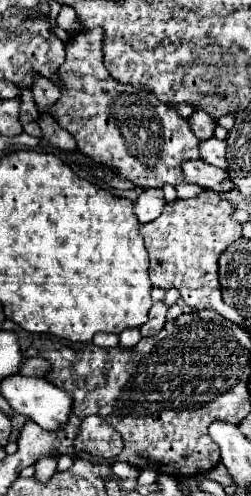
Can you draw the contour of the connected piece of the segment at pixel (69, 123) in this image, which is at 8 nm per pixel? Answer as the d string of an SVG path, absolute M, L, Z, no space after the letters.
M94 29L90 33L82 31L76 39L72 39L66 45L66 61L60 67L60 79L64 83L60 101L52 107L54 119L60 123L62 129L66 129L70 135L74 135L78 151L90 157L96 165L114 167L114 171L134 183L140 189L162 189L166 183L176 185L184 181L182 173L182 161L186 159L198 159L198 139L190 131L190 125L186 119L178 117L178 113L166 103L158 101L156 95L150 95L146 91L138 91L132 85L124 85L120 81L114 81L104 63L102 63L102 37L104 33L100 29Z

